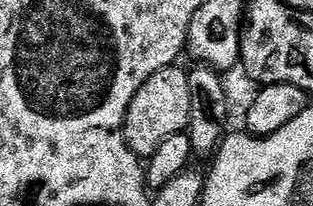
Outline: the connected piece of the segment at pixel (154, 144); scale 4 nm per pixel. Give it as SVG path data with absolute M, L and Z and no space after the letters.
M169 67L158 71L154 75L150 75L150 79L146 79L146 83L142 83L138 95L134 95L134 99L126 111L126 119L124 120L122 132L126 143L130 147L130 151L134 151L137 157L141 159L151 159L160 152L162 145L171 139L171 137L178 136L178 134L187 130L189 119L190 83L188 82L188 74L183 68L180 70L180 67Z

